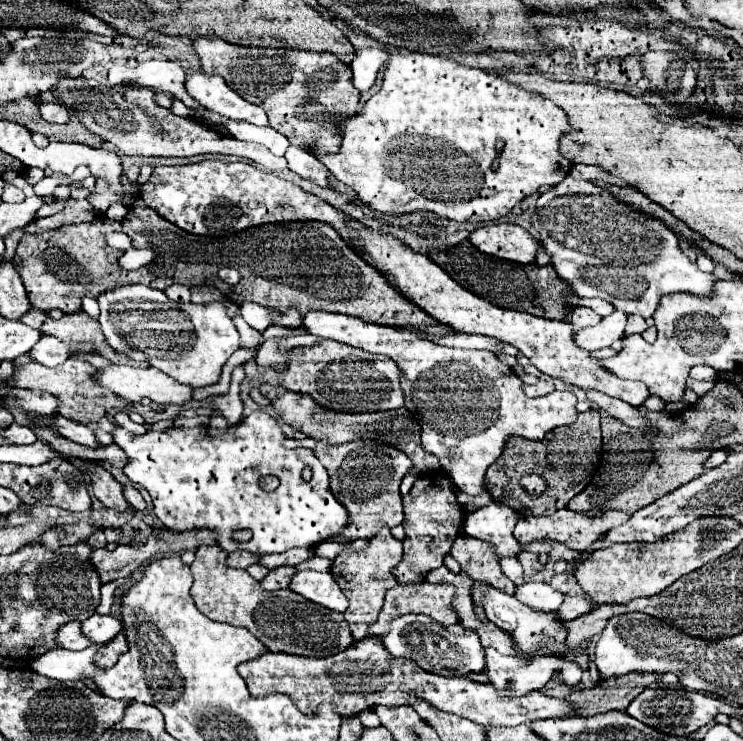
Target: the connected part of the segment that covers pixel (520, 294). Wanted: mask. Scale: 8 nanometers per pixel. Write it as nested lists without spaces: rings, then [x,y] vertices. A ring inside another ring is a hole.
[[[462,240],[458,246],[452,246],[448,250],[430,250],[430,260],[442,266],[442,270],[448,270],[448,274],[454,278],[454,282],[462,284],[462,288],[470,290],[472,294],[478,294],[480,298],[494,302],[502,308],[512,308],[518,312],[530,312],[546,320],[564,320],[566,312],[572,306],[566,306],[562,300],[566,294],[572,294],[568,284],[558,280],[554,268],[550,266],[534,266],[534,264],[516,264],[508,260],[498,260],[488,254],[482,254],[478,248],[474,248],[468,240]]]

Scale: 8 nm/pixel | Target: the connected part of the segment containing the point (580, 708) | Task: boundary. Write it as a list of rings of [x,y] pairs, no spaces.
[[[626,674],[620,678],[606,678],[598,682],[596,688],[578,690],[566,700],[574,706],[570,716],[596,716],[610,710],[626,710],[628,704],[650,684],[654,684],[660,674]]]

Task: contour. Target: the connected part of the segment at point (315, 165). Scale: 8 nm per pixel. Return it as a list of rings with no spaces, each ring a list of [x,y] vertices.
[[[291,145],[284,157],[288,160],[288,168],[292,172],[296,172],[298,176],[302,176],[304,180],[314,182],[320,188],[334,188],[328,180],[326,166],[314,154],[310,154],[308,150]]]

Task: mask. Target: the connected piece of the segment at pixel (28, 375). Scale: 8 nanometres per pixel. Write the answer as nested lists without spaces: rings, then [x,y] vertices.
[[[68,358],[64,364],[56,366],[56,368],[46,368],[38,362],[26,362],[26,364],[16,364],[14,368],[14,378],[6,380],[6,386],[14,386],[14,388],[38,388],[44,392],[54,394],[60,404],[58,404],[58,414],[76,420],[80,424],[90,424],[90,422],[98,422],[108,410],[122,410],[128,406],[128,402],[124,398],[118,398],[116,394],[112,394],[108,388],[100,386],[90,374],[94,372],[94,366],[90,366],[88,362],[76,360],[76,358]]]

